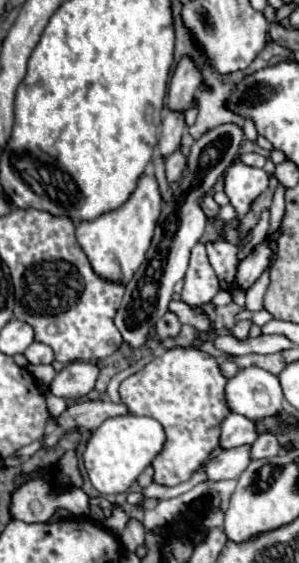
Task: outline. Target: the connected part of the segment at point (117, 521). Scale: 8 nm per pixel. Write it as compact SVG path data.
M115 507L111 519L107 521L107 529L109 529L111 533L115 533L115 535L121 535L123 529L125 529L125 525L127 525L127 521L129 521L129 517L125 515L125 511L123 511L121 507Z

